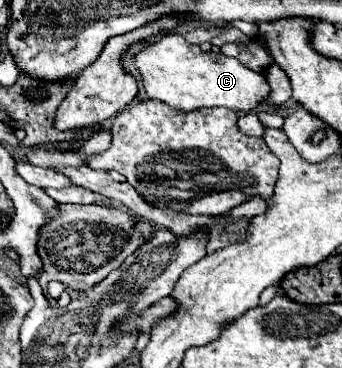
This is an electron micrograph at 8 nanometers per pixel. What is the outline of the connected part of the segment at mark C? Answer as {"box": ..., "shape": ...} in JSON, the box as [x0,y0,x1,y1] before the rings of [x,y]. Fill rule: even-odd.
{"box":[136,35,270,113],"shape":[[[166,35],[136,57],[136,67],[142,75],[148,97],[160,99],[174,109],[194,111],[202,107],[228,107],[248,113],[264,103],[270,95],[270,85],[262,73],[250,71],[238,59],[222,53],[206,53],[198,45],[188,43],[182,35]]]}

